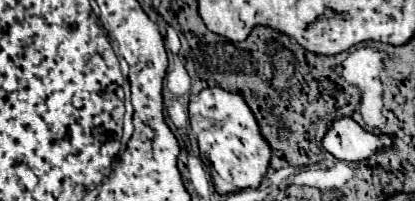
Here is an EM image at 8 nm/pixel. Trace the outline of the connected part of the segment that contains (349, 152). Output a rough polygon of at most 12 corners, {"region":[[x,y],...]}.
{"region":[[353,118],[333,122],[323,146],[339,160],[357,162],[391,146]]}

